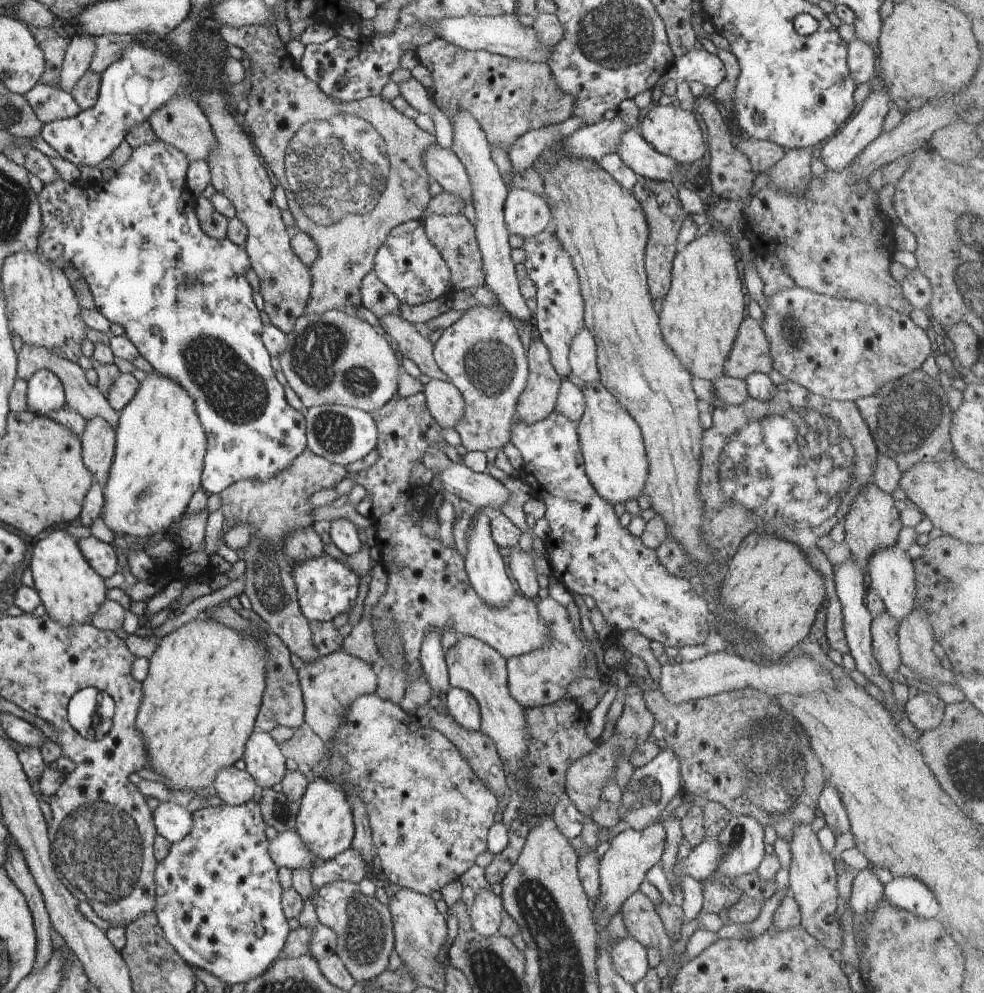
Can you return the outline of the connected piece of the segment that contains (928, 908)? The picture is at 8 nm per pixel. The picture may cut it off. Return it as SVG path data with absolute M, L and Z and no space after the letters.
M894 877L886 886L884 896L895 907L903 908L925 920L941 918L942 910L937 896L914 877Z

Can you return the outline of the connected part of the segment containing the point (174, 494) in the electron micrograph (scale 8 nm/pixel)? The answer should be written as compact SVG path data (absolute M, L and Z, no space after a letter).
M156 372L139 383L134 398L119 412L115 429L115 458L104 485L104 503L100 517L116 536L131 542L146 542L166 534L180 516L184 516L192 495L201 486L207 438L195 409L195 400L171 378Z

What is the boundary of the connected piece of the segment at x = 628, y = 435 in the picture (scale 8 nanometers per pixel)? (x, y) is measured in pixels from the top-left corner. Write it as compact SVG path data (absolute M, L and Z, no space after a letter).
M598 380L585 383L582 390L585 411L577 424L585 473L598 495L615 505L638 497L647 481L649 462L638 423Z

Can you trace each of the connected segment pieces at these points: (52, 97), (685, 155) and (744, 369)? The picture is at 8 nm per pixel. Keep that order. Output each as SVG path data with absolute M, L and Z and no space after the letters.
M36 84L25 98L43 123L69 119L81 111L71 93L52 85Z
M653 105L646 110L640 119L637 130L658 152L671 156L677 163L684 165L694 164L700 161L706 154L706 145L698 120L692 111L684 110L673 105Z
M748 316L740 324L732 350L724 363L725 374L745 379L752 373L768 375L772 369L769 340L760 322Z

